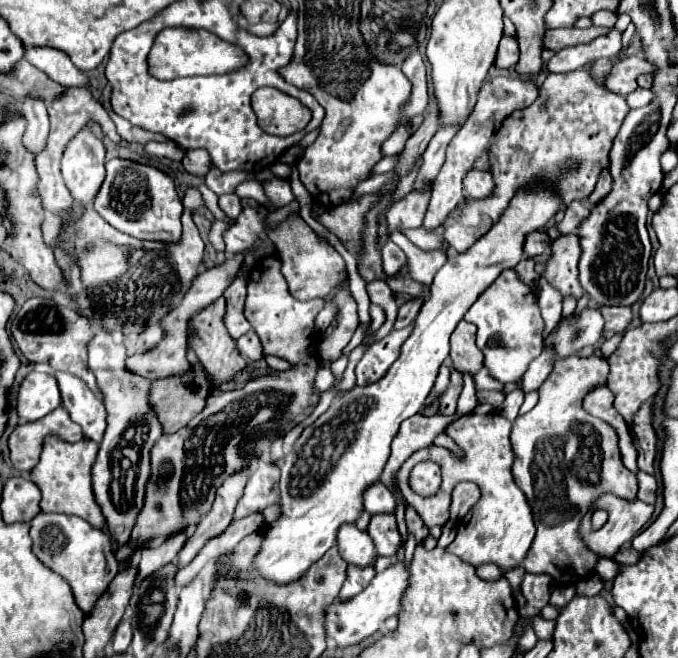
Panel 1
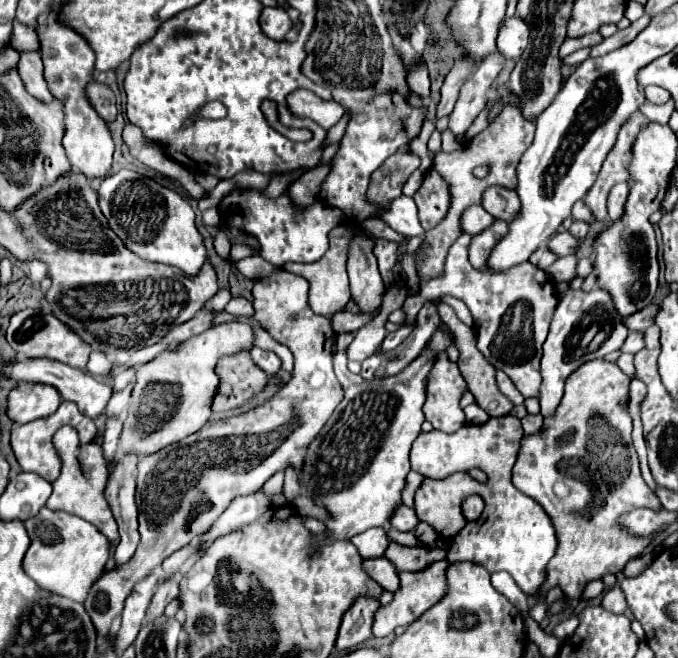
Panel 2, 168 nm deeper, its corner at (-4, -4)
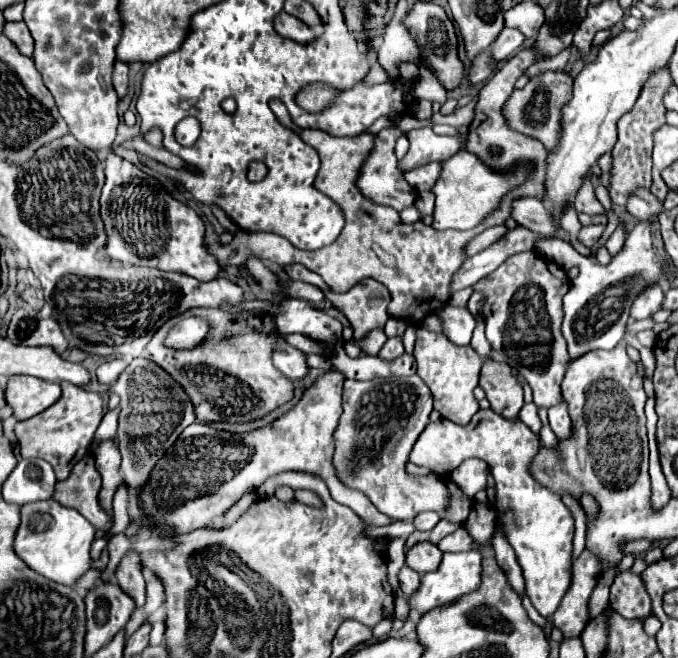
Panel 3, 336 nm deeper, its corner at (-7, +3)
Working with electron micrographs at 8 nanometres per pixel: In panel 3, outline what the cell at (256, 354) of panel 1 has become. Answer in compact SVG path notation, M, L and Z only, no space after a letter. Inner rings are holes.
M279 344L273 354L273 364L291 380L301 380L309 374L307 354L291 344Z

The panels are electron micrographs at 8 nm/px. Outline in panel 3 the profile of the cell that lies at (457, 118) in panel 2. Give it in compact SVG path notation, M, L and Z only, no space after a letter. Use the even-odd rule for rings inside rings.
M503 28L499 38L491 46L491 56L501 62L507 60L515 50L519 50L525 42L525 36L517 28Z

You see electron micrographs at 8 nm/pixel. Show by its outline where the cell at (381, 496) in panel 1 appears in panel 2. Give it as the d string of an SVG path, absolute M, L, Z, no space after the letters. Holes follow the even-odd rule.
M402 505L402 507L396 507L396 511L390 519L390 525L398 531L414 531L418 525L418 517L416 517L414 509Z

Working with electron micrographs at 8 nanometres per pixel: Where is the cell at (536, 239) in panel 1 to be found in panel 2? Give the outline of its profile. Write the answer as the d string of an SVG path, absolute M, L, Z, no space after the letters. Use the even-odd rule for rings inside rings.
M562 231L562 233L556 233L554 237L550 237L548 245L546 245L554 255L562 257L562 255L570 255L574 253L574 249L578 247L578 239L574 239L568 231Z

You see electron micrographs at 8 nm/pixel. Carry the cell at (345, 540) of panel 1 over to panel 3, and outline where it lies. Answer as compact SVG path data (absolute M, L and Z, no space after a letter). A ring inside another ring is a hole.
M403 566L403 568L401 568L401 572L399 572L399 582L401 582L401 590L403 590L403 594L405 594L407 598L419 590L419 580L421 580L421 576L419 576L415 570L411 570L409 566Z

